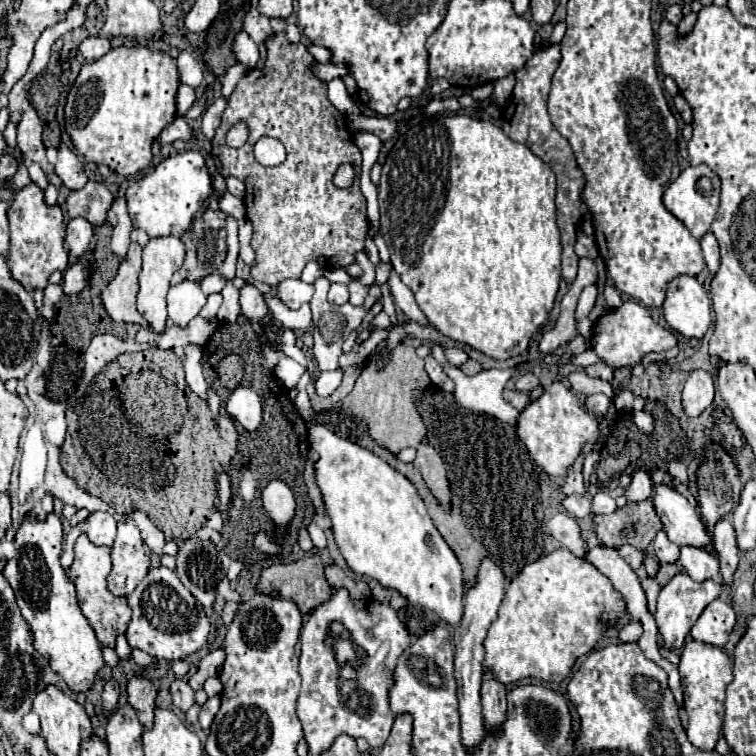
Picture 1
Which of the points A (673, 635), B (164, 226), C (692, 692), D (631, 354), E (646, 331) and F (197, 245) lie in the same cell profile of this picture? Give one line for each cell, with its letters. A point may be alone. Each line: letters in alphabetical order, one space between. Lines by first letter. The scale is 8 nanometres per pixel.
A
B
C
D E
F

